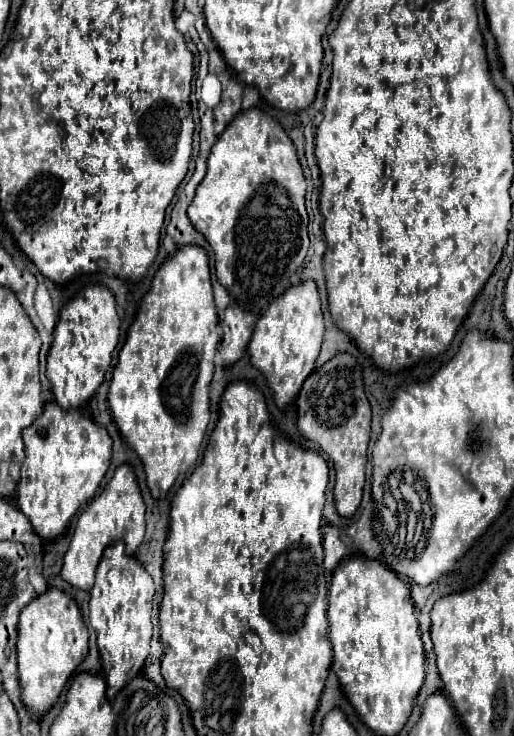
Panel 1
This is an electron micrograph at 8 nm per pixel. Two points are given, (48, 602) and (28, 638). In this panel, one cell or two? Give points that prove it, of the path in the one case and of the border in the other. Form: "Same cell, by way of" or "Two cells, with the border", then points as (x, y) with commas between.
Same cell, by way of (31, 637)

